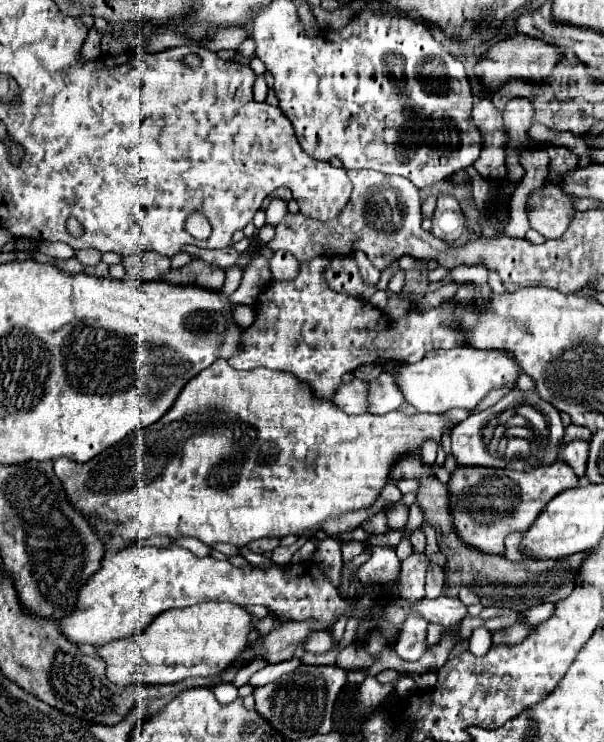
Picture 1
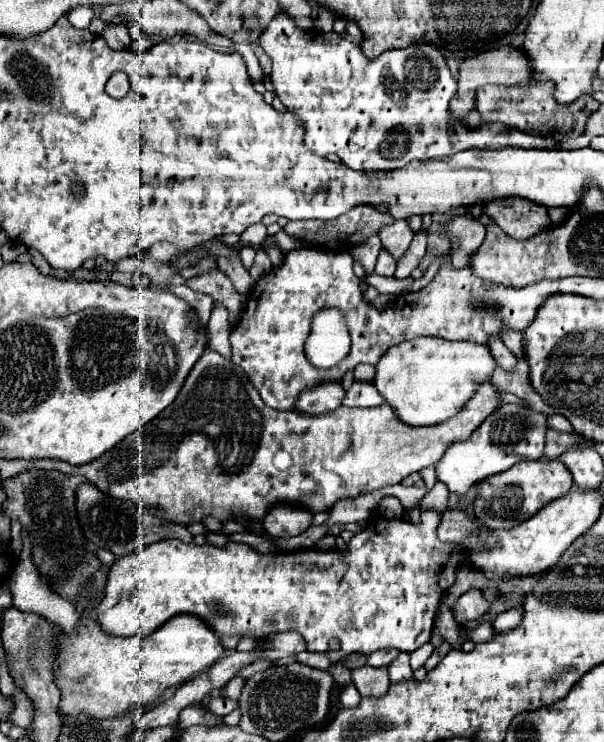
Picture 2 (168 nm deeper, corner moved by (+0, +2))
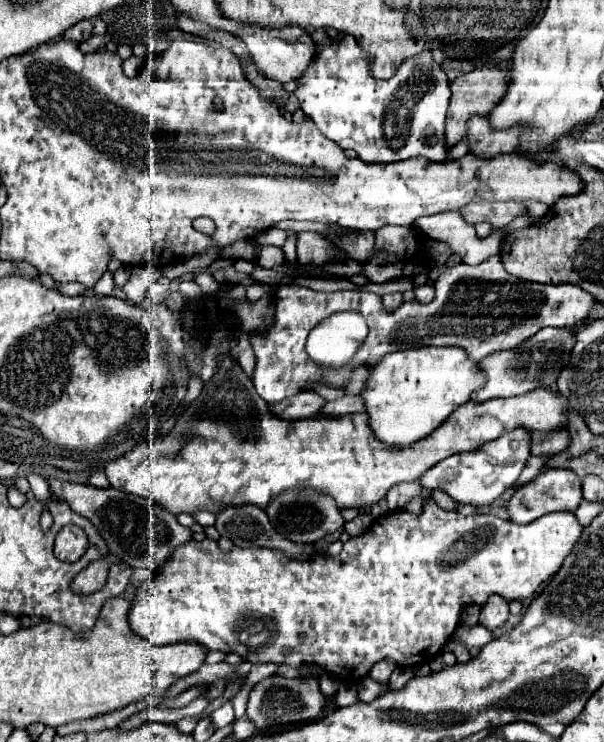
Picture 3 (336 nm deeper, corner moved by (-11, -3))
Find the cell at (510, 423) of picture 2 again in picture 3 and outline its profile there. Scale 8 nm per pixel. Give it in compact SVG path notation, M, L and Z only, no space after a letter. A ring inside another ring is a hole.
M523 426L513 428L505 434L501 434L497 440L485 442L481 448L465 454L455 454L439 464L435 464L419 482L427 490L443 490L447 492L455 502L471 504L471 506L487 506L495 498L499 498L505 490L513 488L517 484L519 474L523 472L527 460L531 458L531 432Z

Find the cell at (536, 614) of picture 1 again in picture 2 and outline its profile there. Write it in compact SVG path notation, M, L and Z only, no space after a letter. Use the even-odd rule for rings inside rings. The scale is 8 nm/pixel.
M516 607L516 609L510 609L510 611L500 613L494 619L492 629L494 629L494 633L506 633L506 631L514 629L520 621L522 621L522 607Z

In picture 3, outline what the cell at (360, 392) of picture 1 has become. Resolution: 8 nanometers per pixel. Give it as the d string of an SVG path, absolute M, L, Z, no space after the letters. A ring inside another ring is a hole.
M309 390L305 394L297 394L295 398L287 398L287 402L279 402L279 406L269 404L273 414L279 414L281 418L287 418L287 420L311 418L313 414L321 414L323 406L325 406L323 396Z

